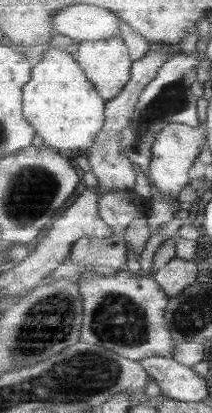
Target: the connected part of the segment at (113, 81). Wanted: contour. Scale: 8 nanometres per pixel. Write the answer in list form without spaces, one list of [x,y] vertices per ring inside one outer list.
[[[122,35],[82,41],[76,56],[106,102],[117,98],[131,80],[133,60]]]

